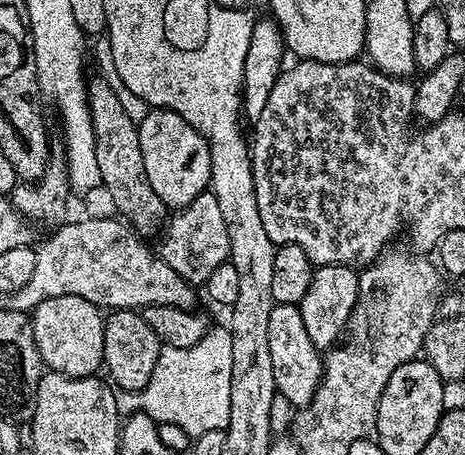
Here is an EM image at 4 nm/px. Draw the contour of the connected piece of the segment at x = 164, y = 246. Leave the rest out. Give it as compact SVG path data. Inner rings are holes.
M211 192L195 196L191 204L180 207L177 214L168 219L167 225L160 235L159 253L161 259L183 280L194 284L204 284L211 272L219 265L229 261L229 237L227 236L227 224L223 224L223 211L219 208L219 200Z

